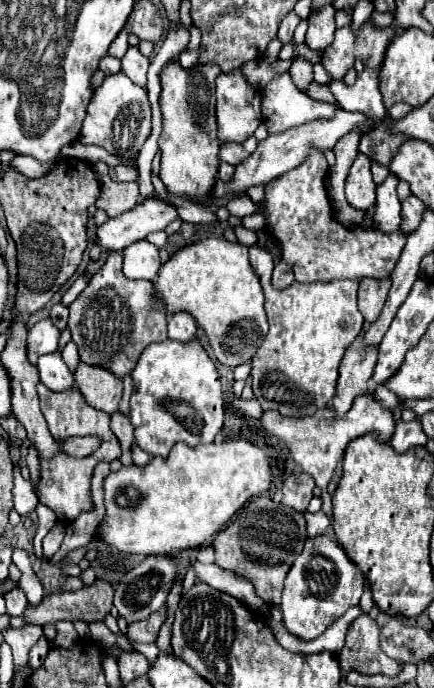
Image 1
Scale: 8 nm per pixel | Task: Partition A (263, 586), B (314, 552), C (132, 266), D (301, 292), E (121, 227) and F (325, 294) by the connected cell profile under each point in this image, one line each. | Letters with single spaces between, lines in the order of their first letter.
A
B
C
D F
E

